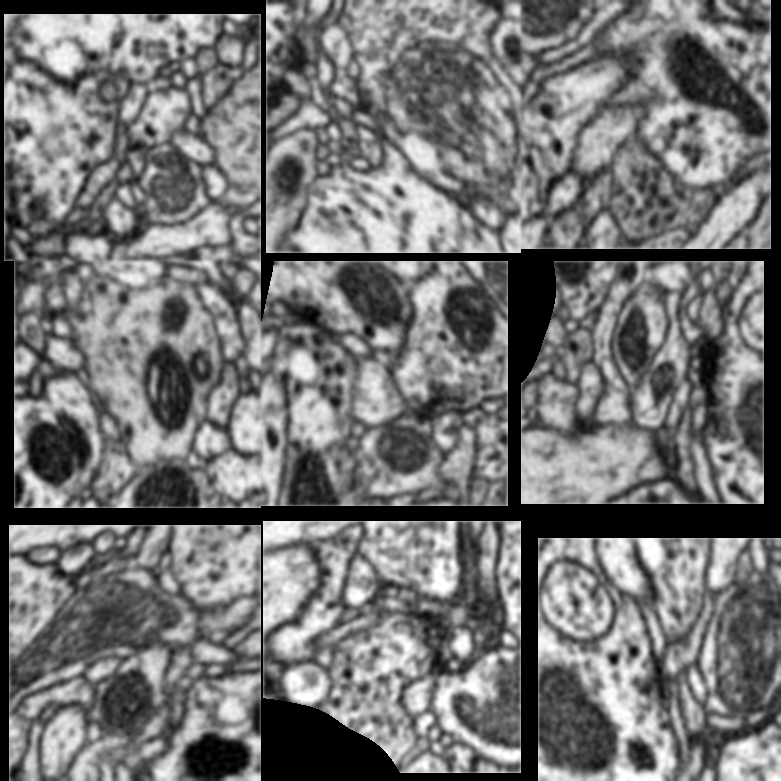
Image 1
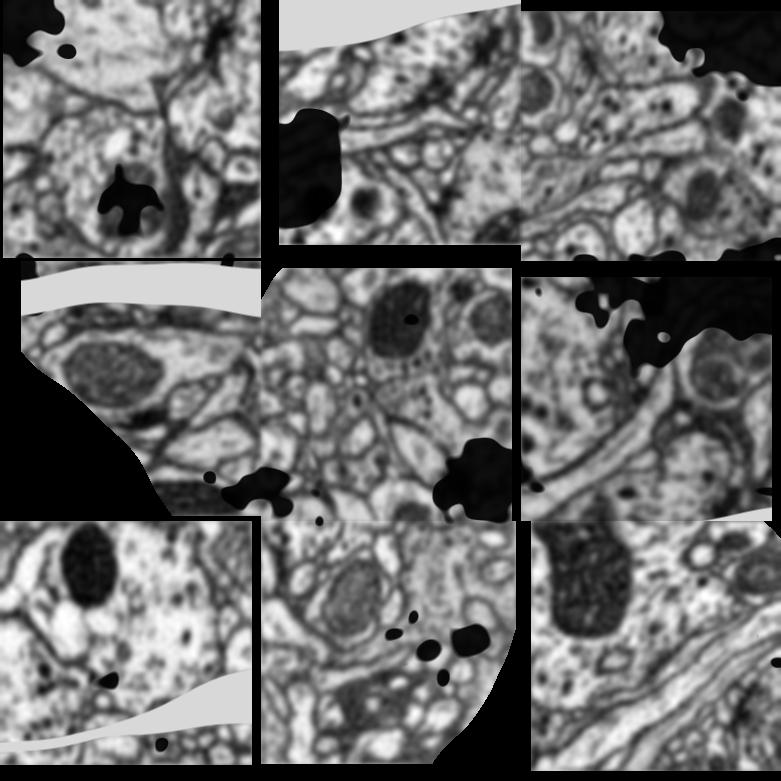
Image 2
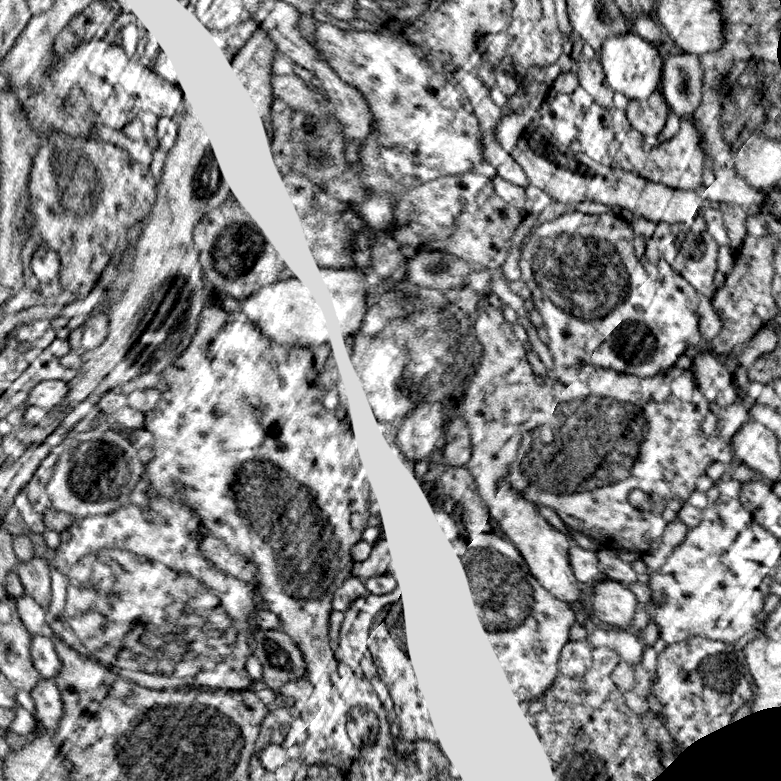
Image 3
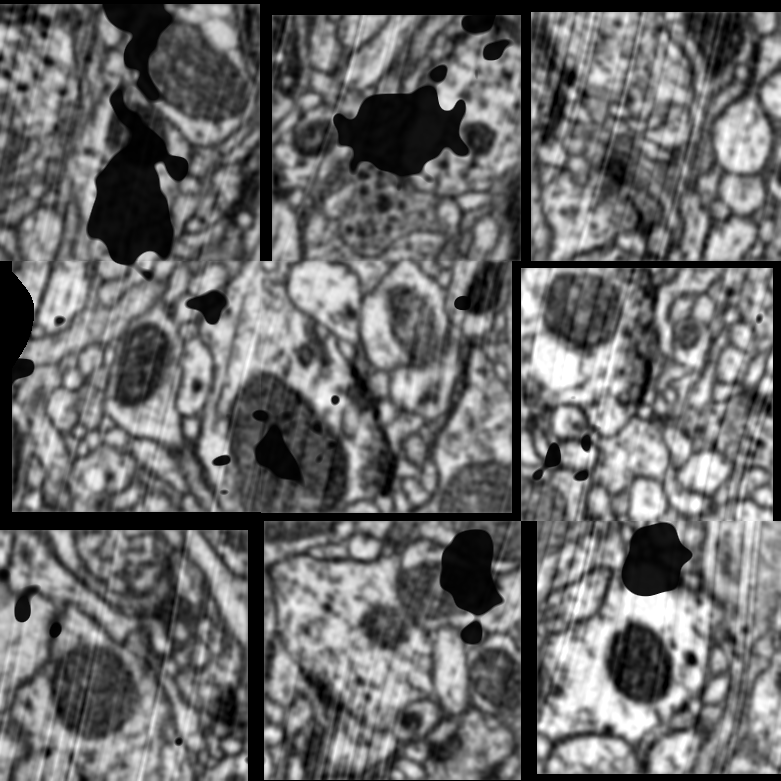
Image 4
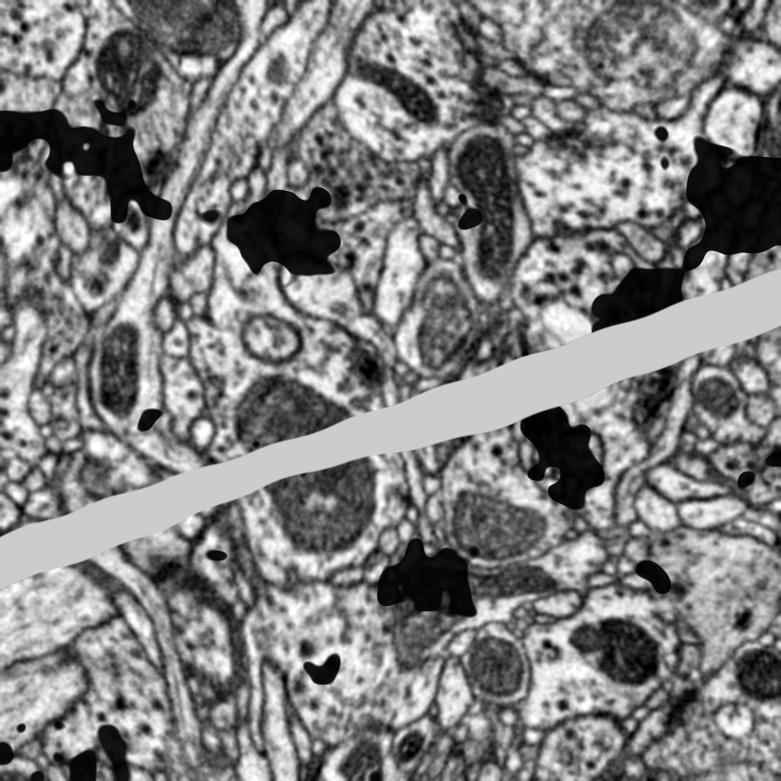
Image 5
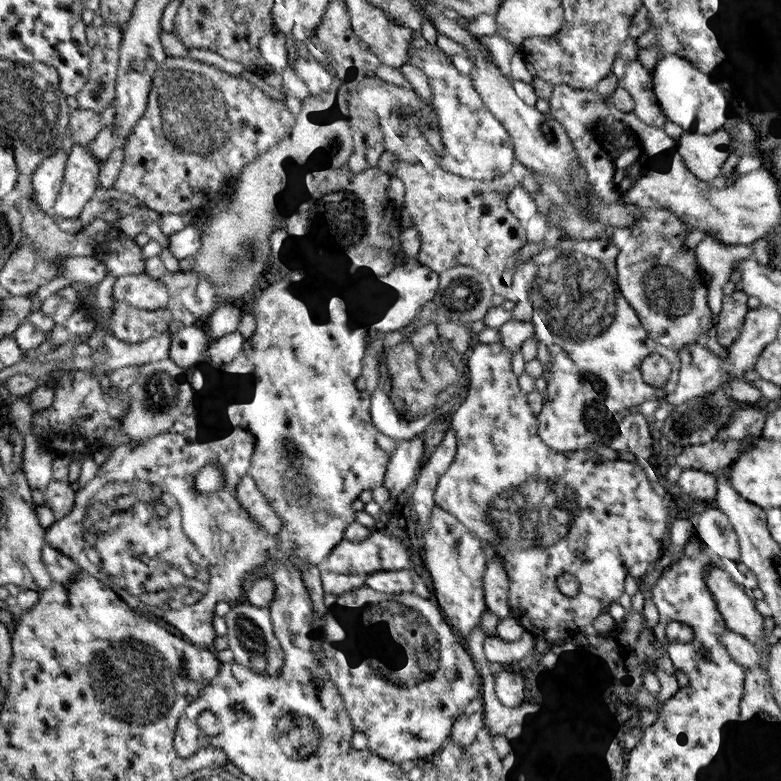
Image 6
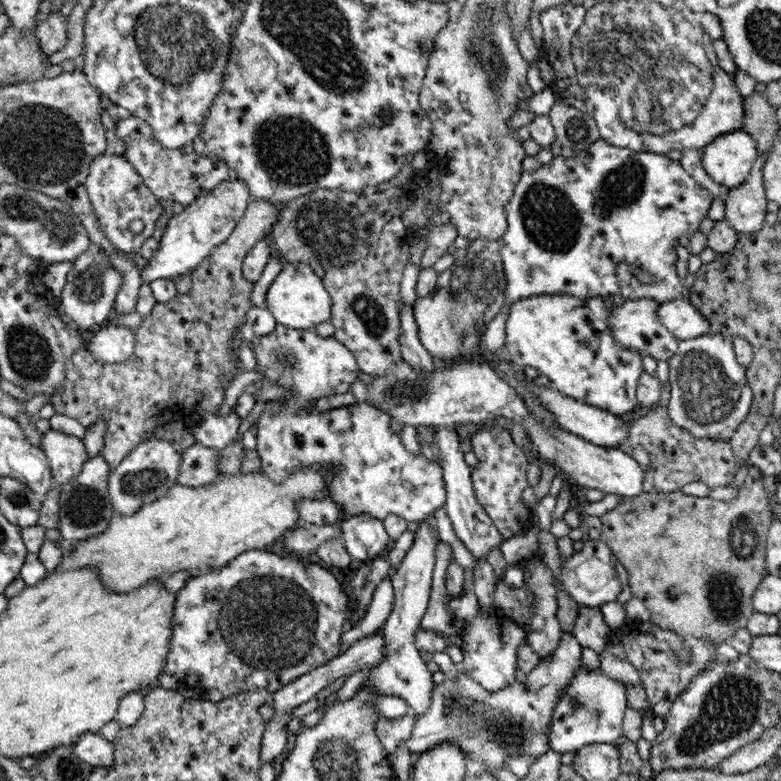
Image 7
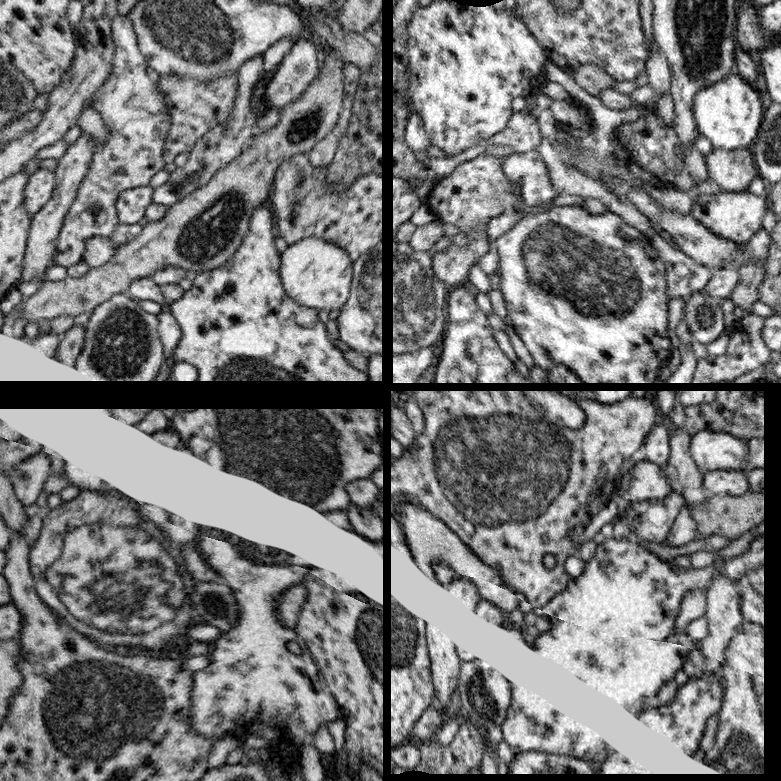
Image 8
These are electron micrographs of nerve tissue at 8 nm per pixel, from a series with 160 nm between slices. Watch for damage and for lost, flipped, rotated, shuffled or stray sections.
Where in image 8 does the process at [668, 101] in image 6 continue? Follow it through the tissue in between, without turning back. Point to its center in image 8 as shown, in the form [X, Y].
[728, 113]

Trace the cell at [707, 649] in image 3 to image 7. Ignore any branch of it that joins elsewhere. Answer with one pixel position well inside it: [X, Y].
[598, 764]

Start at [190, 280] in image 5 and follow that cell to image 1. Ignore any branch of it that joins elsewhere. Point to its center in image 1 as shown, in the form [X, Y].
[526, 243]

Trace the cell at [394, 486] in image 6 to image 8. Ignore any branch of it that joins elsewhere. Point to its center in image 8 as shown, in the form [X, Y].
[398, 372]

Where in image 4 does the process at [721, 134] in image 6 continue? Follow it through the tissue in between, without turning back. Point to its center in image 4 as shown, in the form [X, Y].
[745, 194]

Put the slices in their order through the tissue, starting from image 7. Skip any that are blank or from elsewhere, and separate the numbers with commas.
7, 2, 1, 5, 4, 8, 3, 6

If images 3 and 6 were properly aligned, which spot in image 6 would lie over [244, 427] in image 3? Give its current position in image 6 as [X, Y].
[290, 387]

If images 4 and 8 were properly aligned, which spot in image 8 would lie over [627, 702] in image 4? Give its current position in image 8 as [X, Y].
[613, 689]

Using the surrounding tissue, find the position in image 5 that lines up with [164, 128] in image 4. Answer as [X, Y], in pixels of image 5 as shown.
[158, 61]

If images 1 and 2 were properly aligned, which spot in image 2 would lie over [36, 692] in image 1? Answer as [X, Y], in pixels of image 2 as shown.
[235, 374]

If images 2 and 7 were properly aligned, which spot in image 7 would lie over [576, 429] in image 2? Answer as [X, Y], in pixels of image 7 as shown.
[396, 470]

